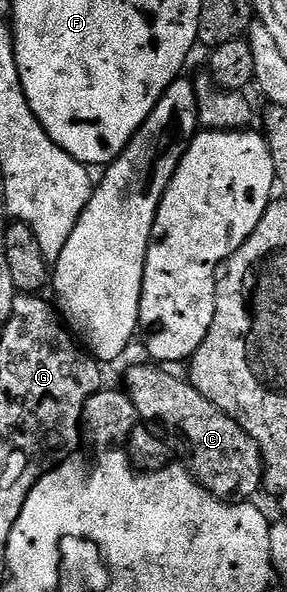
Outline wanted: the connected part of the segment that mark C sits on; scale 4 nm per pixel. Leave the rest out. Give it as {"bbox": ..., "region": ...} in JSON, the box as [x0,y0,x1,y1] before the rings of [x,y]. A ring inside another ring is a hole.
{"bbox":[125,364,263,498],"region":[[[146,364],[135,365],[128,371],[125,386],[140,418],[162,430],[187,472],[214,497],[254,498],[251,496],[263,489],[263,456],[255,440],[229,415],[206,401],[190,380],[169,375],[166,368]]]}

